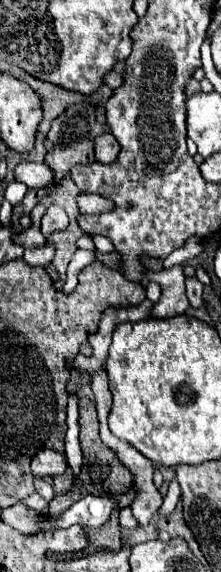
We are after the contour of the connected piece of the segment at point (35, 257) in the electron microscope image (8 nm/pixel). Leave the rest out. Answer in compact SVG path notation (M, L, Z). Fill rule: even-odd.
M45 243L43 247L35 247L35 249L29 249L25 251L23 259L29 263L29 265L47 265L55 255L55 245L53 243Z

